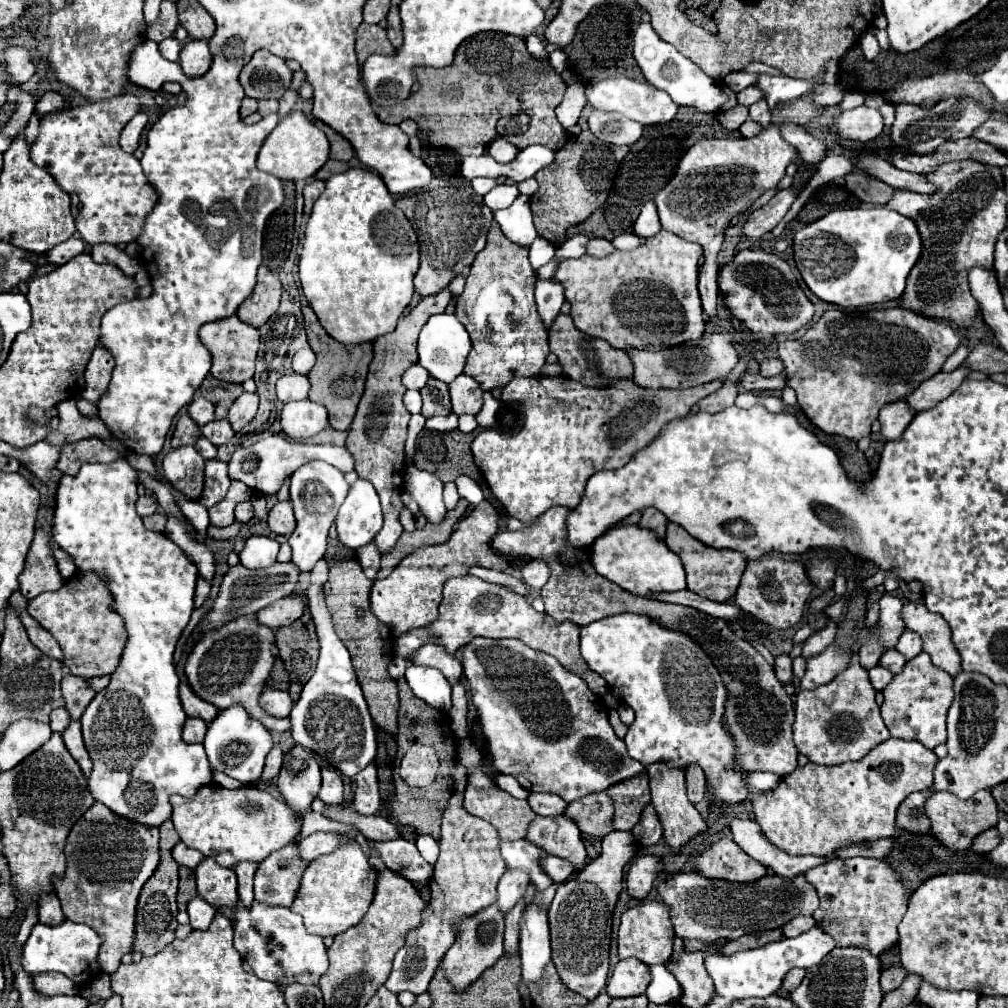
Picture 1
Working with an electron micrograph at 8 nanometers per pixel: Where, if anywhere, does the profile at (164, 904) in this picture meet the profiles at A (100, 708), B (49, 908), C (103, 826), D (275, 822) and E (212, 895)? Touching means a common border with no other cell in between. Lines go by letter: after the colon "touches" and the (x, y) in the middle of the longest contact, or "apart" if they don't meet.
A: touches (163, 822)
B: apart
C: touches (136, 908)
D: touches (175, 829)
E: apart

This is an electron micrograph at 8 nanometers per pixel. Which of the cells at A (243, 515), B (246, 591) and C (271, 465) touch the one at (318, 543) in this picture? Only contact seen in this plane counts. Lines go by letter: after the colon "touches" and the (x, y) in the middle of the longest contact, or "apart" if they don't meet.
A: apart
B: touches (295, 565)
C: touches (319, 459)

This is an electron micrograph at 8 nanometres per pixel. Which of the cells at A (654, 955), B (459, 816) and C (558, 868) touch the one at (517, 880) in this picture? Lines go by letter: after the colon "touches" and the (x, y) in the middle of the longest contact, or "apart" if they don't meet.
A: apart
B: touches (497, 885)
C: apart

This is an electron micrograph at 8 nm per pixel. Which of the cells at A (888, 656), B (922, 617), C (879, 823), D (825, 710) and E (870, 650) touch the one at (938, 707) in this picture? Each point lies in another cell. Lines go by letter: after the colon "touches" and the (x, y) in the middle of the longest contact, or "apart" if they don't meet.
A: touches (902, 668)
B: touches (937, 666)
C: touches (913, 740)
D: touches (884, 722)
E: apart

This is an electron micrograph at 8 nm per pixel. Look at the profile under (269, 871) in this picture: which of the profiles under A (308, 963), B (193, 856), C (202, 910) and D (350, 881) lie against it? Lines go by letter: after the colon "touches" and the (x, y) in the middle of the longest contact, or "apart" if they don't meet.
A: touches (269, 904)
B: apart
C: apart
D: touches (298, 885)

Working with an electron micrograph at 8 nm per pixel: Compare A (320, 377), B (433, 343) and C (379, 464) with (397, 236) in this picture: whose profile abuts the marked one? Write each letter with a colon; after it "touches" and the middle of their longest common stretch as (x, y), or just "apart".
A: touches (329, 333)
B: apart
C: touches (389, 331)

